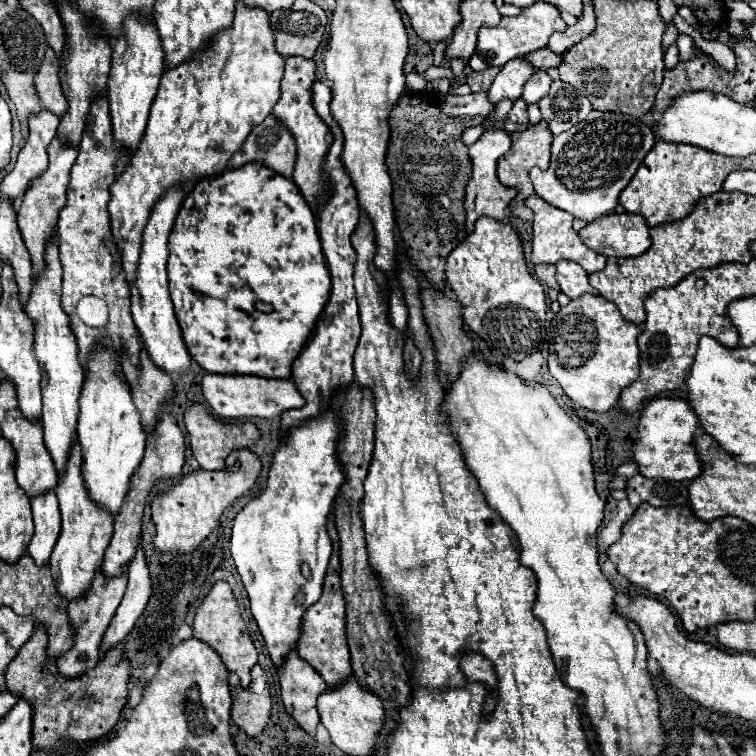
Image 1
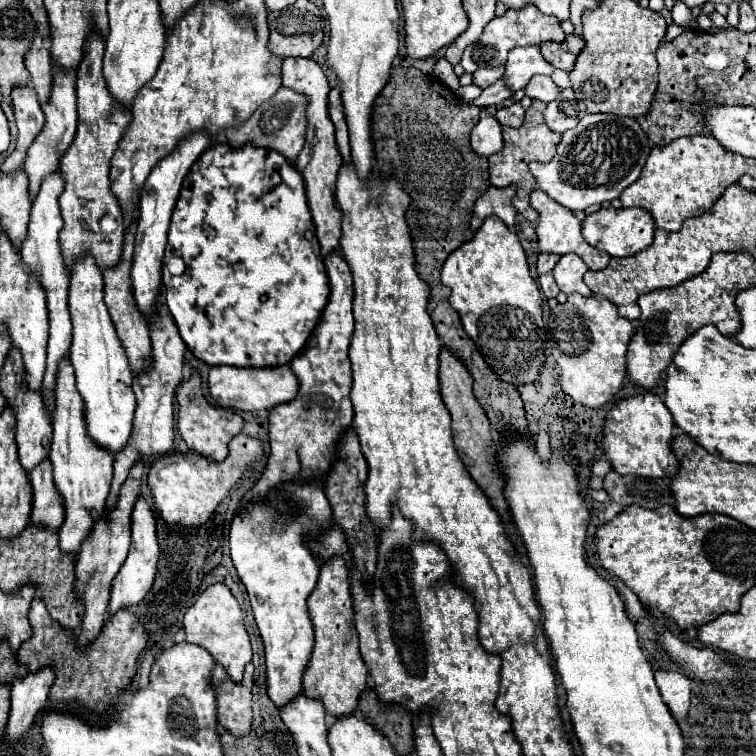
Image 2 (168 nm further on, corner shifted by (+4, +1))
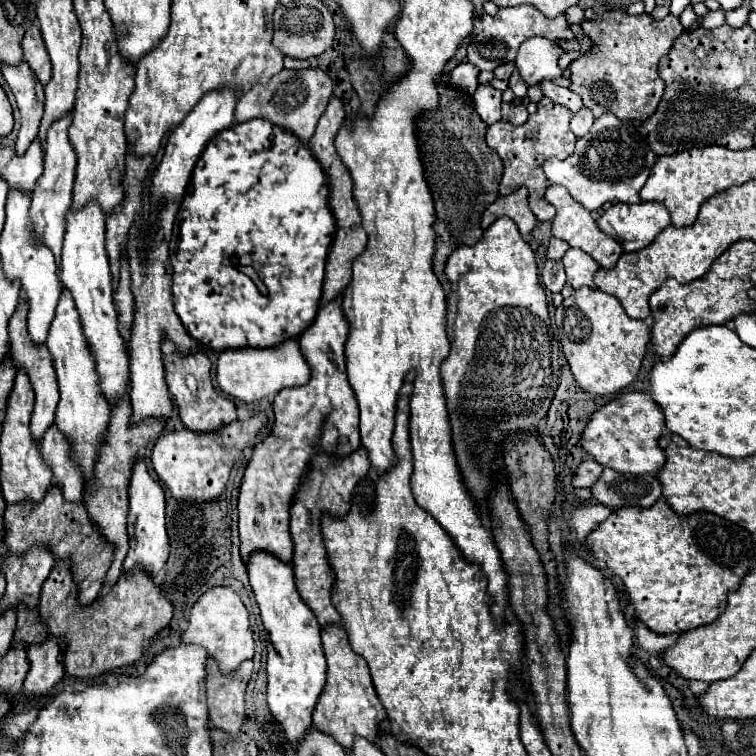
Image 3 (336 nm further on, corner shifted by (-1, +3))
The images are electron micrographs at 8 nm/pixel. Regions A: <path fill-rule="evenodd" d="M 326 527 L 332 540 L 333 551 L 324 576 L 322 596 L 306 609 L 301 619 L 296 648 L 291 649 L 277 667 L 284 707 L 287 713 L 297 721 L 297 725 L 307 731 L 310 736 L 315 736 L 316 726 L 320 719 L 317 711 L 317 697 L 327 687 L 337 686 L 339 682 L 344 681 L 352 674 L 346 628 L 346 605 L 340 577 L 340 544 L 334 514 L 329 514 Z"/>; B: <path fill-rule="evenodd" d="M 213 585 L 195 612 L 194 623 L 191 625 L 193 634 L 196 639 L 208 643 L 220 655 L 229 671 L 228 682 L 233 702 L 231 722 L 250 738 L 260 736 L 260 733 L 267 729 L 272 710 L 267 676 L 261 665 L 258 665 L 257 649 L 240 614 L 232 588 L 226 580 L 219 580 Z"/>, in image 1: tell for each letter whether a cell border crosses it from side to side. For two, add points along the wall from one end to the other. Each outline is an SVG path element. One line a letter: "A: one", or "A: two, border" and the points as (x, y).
A: two, border (295, 649), (312, 667), (327, 686)
B: two, border (257, 664), (250, 670), (250, 681), (245, 688), (239, 683), (238, 678), (229, 672)

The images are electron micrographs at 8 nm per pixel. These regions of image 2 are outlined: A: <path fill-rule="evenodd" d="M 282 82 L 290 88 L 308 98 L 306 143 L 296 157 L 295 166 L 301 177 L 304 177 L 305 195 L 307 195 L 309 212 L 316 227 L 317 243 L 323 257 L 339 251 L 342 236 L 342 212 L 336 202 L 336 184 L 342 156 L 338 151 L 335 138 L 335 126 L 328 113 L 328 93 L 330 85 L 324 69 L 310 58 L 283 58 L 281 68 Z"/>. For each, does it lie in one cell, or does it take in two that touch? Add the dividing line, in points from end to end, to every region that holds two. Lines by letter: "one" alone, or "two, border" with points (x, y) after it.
A: one

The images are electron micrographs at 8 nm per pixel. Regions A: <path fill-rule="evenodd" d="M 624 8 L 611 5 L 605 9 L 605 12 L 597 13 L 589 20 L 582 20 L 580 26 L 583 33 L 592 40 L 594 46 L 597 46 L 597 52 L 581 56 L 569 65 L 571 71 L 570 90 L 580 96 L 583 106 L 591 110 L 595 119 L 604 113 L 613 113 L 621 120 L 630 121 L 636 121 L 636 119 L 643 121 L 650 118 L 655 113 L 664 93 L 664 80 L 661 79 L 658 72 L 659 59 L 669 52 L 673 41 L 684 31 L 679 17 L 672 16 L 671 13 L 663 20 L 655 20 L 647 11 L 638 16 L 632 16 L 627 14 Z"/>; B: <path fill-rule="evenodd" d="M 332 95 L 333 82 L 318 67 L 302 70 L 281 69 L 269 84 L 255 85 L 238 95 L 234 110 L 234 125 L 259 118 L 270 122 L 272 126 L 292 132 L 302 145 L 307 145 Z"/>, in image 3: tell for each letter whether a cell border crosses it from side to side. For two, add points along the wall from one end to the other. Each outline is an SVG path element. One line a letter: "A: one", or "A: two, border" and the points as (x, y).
A: one
B: one

